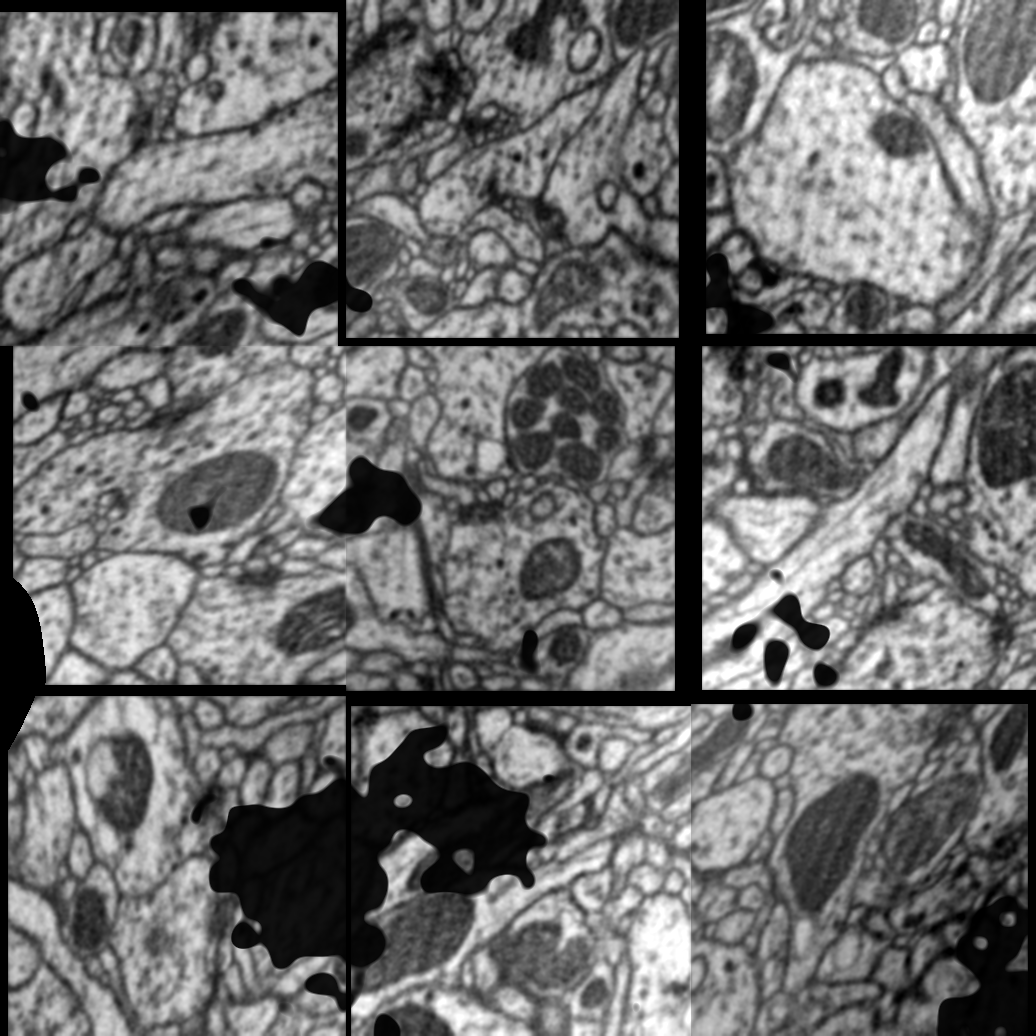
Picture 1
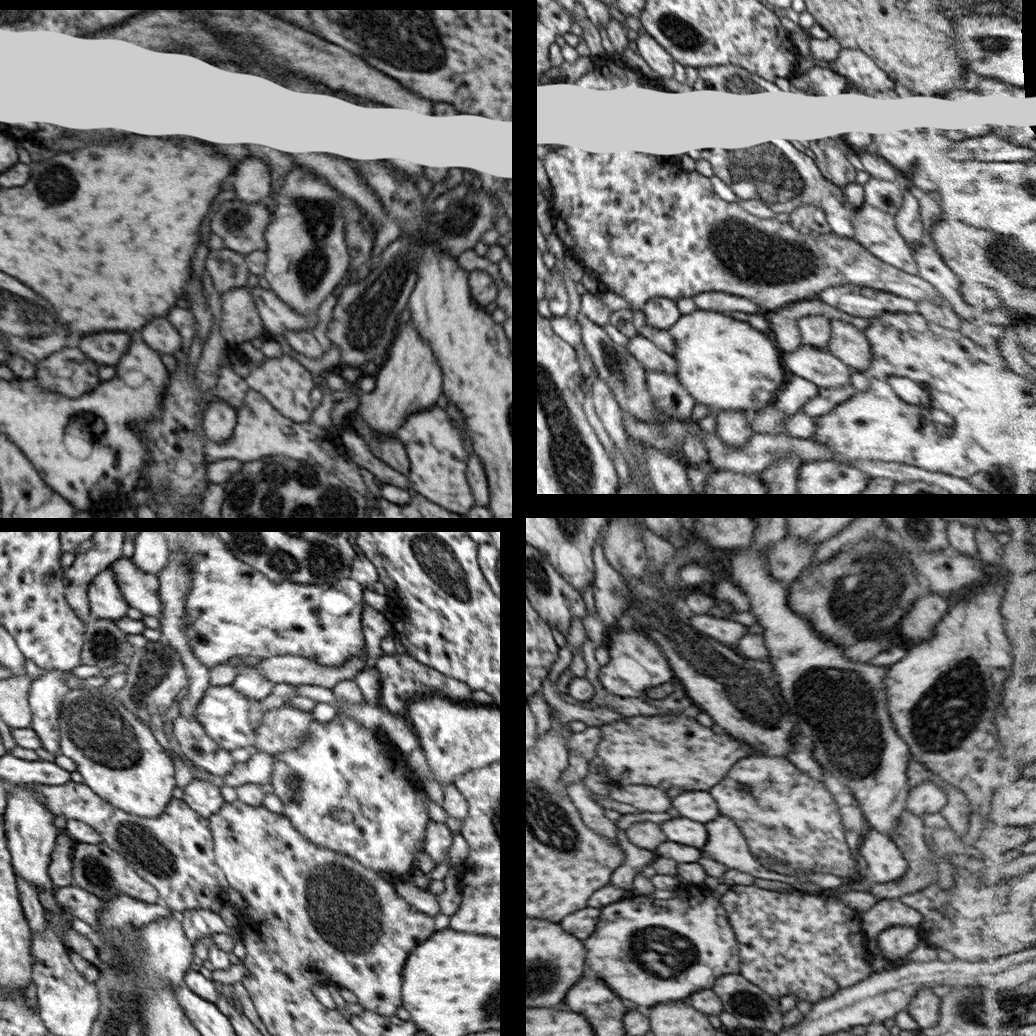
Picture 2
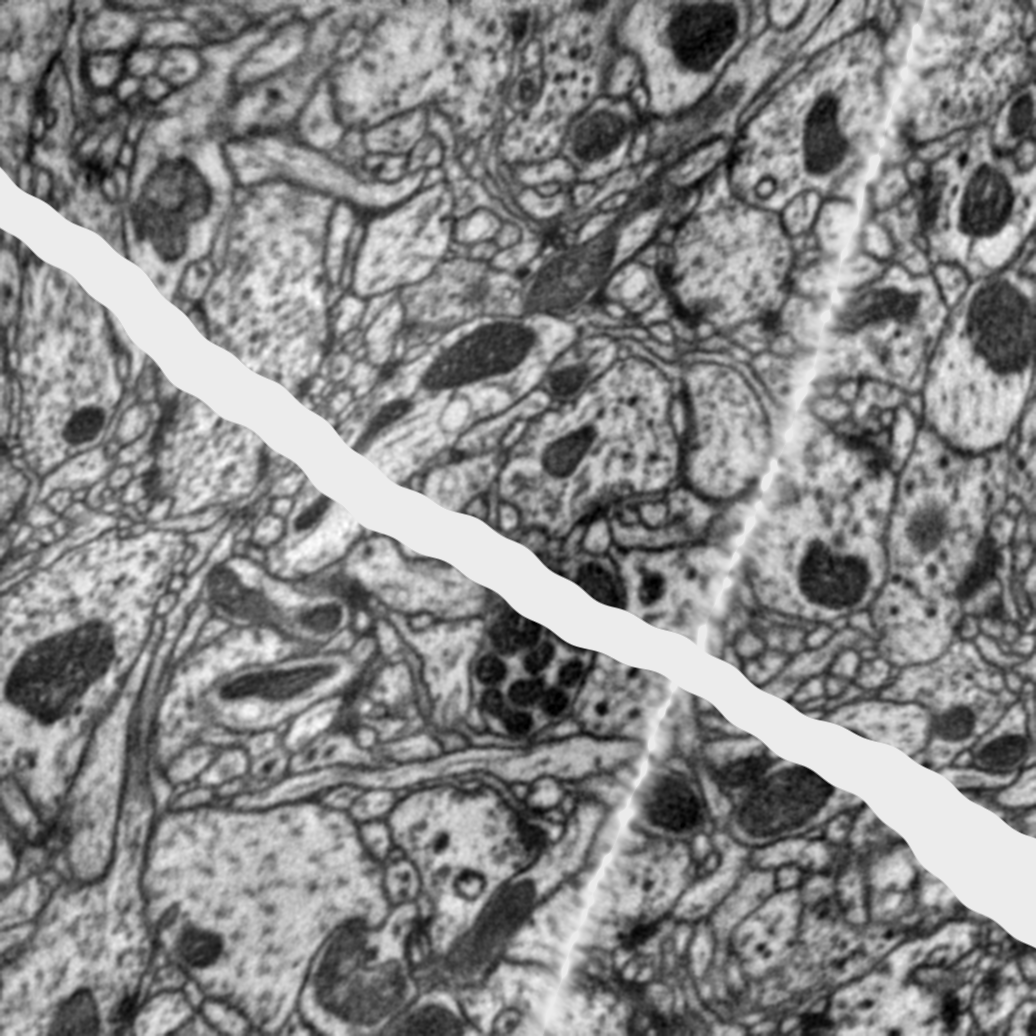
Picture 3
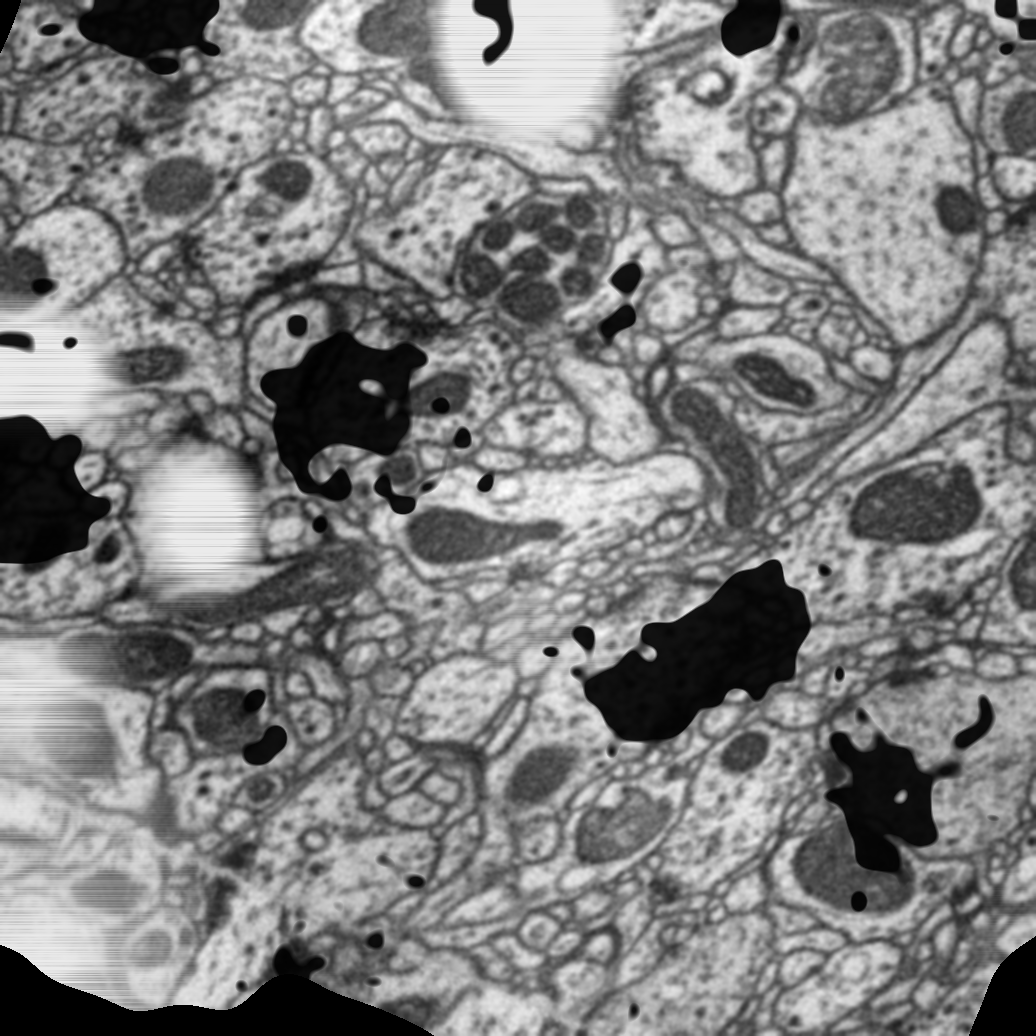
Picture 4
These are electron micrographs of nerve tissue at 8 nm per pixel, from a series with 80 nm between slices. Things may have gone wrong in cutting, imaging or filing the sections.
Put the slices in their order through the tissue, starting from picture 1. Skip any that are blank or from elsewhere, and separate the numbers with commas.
1, 2, 4, 3

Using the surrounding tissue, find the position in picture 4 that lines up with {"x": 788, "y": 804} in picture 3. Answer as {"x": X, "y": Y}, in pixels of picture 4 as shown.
{"x": 403, "y": 21}

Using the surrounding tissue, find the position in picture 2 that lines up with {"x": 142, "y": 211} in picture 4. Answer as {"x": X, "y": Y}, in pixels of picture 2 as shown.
{"x": 381, "y": 937}

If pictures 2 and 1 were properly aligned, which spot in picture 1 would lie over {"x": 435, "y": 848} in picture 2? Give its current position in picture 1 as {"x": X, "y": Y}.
{"x": 302, "y": 550}

